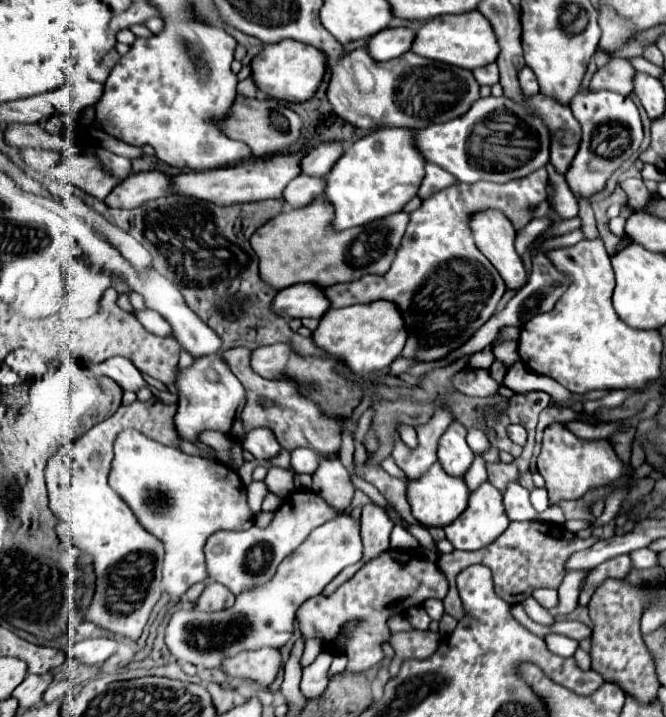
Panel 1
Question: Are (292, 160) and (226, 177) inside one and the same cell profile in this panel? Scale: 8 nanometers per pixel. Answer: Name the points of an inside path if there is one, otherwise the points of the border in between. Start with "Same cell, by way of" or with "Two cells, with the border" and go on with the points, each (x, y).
Same cell, by way of (233, 181)

